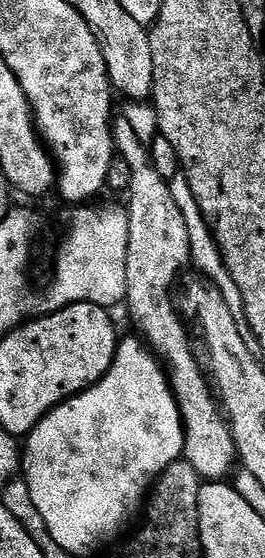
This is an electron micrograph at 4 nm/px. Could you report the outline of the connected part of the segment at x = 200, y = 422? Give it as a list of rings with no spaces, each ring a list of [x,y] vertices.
[[[119,115],[114,118],[111,126],[111,134],[115,137],[116,154],[125,163],[129,163],[131,172],[131,187],[128,199],[125,202],[127,210],[127,262],[125,263],[125,279],[127,280],[127,295],[125,305],[131,308],[131,321],[136,325],[138,336],[146,341],[152,353],[163,363],[166,368],[168,378],[171,382],[171,390],[175,396],[175,402],[179,408],[179,414],[183,420],[183,457],[197,470],[200,478],[208,482],[215,483],[227,472],[234,470],[237,465],[237,454],[231,427],[227,424],[221,406],[215,396],[211,382],[197,356],[197,349],[191,346],[191,337],[187,334],[187,329],[183,326],[184,318],[177,308],[176,302],[171,301],[171,288],[175,285],[175,280],[179,277],[179,272],[183,268],[191,265],[191,252],[189,251],[189,230],[185,227],[185,218],[177,207],[177,202],[173,200],[173,191],[151,162],[151,154],[148,146],[133,132],[133,127],[129,119]]]

